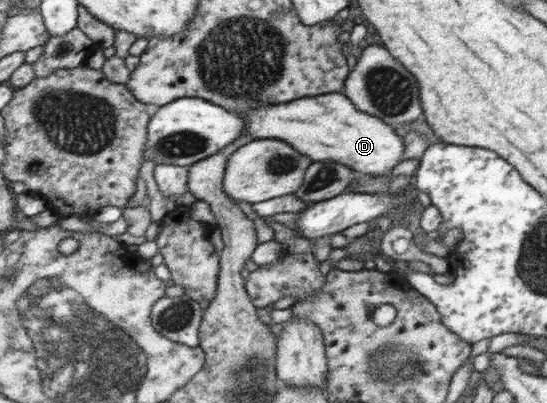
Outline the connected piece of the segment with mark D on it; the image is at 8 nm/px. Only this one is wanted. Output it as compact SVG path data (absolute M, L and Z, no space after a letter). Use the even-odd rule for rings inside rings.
M330 92L307 96L286 104L260 106L242 116L244 134L255 140L273 139L284 141L311 162L336 161L356 173L380 175L402 160L402 140L376 116L366 115L354 107L347 96Z

